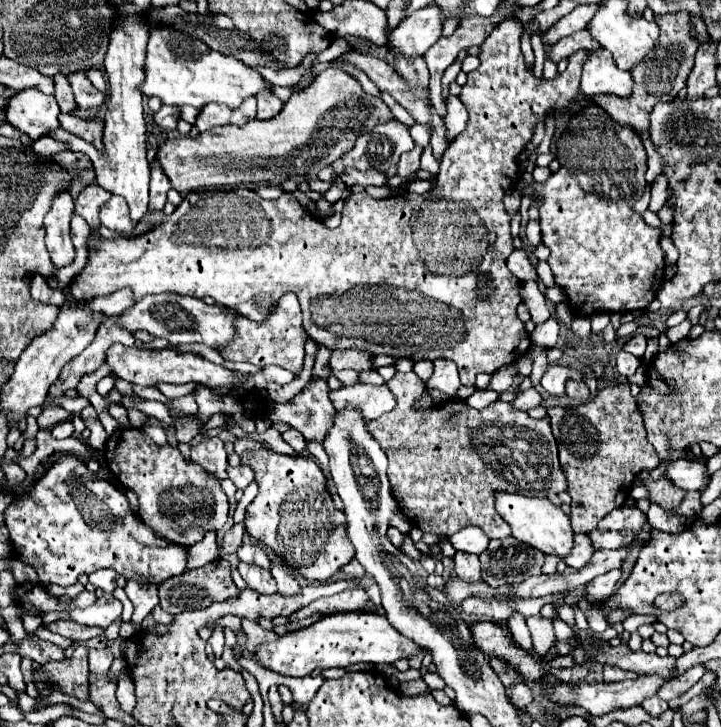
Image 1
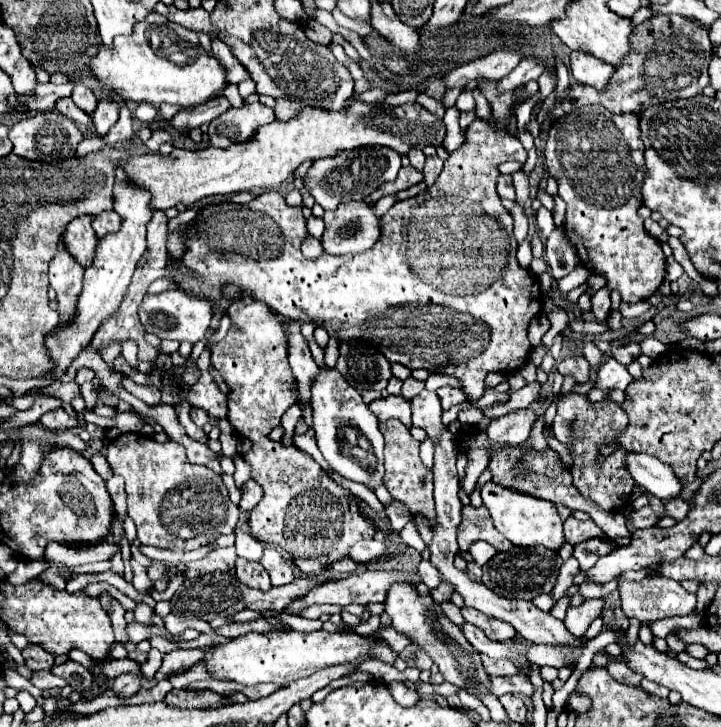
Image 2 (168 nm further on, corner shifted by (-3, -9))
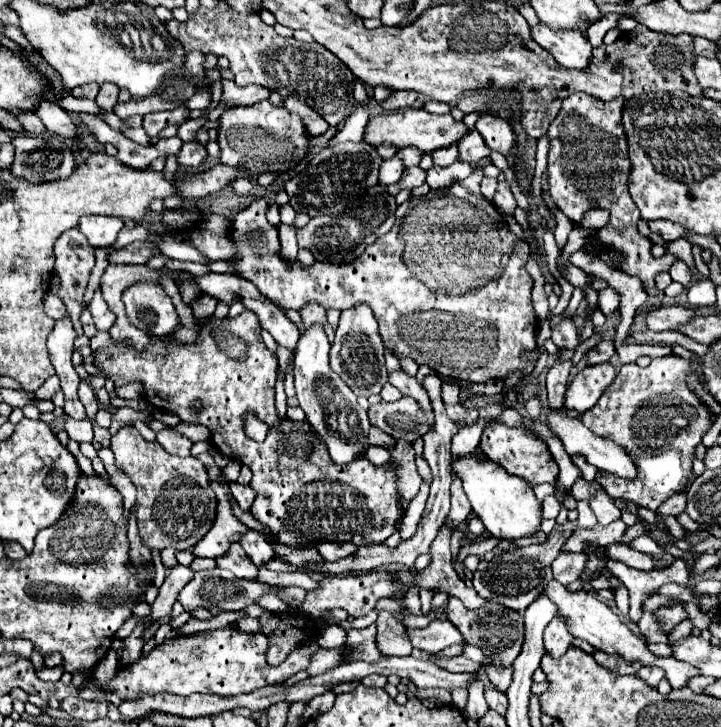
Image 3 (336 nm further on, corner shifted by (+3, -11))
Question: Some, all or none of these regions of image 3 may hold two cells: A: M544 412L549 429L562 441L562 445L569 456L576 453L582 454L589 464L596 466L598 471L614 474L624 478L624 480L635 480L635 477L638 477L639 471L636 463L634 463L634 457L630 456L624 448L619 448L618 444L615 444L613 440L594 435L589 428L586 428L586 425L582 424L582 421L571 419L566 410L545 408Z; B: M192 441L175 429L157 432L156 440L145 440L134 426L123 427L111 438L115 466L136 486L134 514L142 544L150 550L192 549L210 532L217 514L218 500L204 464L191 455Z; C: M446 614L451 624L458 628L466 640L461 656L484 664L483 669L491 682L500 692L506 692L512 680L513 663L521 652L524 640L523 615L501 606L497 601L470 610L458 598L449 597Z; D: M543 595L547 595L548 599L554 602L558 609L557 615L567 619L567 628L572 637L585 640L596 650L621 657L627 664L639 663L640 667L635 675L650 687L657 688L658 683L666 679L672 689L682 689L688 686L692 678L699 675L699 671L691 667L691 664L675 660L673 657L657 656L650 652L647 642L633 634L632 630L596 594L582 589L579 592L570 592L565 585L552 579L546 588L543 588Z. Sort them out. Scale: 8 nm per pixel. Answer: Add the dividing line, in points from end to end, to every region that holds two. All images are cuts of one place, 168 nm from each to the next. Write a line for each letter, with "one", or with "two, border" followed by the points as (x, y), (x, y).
A: one
B: two, border (156, 439), (170, 453), (180, 456), (191, 455)
C: two, border (467, 644), (475, 645), (488, 657), (484, 664)
D: two, border (640, 666), (657, 666), (664, 673), (665, 678)

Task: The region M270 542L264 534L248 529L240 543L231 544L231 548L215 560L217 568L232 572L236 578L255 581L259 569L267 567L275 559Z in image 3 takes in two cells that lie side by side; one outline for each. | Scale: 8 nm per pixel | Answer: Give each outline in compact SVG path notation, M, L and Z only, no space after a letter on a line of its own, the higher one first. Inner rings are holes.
M248 529L248 532L242 536L240 545L243 551L246 551L251 563L255 564L255 567L263 569L267 567L268 563L271 563L276 556L270 542L272 541L264 534L256 530Z
M240 543L231 544L231 548L223 553L223 556L215 560L218 567L232 572L236 578L255 581L259 568L251 563L246 551L243 551Z

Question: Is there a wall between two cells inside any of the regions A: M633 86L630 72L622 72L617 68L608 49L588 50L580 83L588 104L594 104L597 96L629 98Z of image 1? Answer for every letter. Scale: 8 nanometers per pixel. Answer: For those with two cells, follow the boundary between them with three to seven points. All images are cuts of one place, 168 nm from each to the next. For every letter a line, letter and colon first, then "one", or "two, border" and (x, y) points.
A: one

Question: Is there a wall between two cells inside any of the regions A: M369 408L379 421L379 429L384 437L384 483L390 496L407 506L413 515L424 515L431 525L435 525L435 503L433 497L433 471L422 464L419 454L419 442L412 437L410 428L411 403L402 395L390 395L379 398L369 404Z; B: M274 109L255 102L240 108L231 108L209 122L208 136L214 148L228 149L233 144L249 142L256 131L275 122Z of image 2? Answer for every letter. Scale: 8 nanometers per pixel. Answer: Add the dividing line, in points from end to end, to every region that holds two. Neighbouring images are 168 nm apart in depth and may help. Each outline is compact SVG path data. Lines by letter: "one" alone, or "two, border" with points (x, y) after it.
A: two, border (379, 421), (399, 420), (409, 429)
B: one

